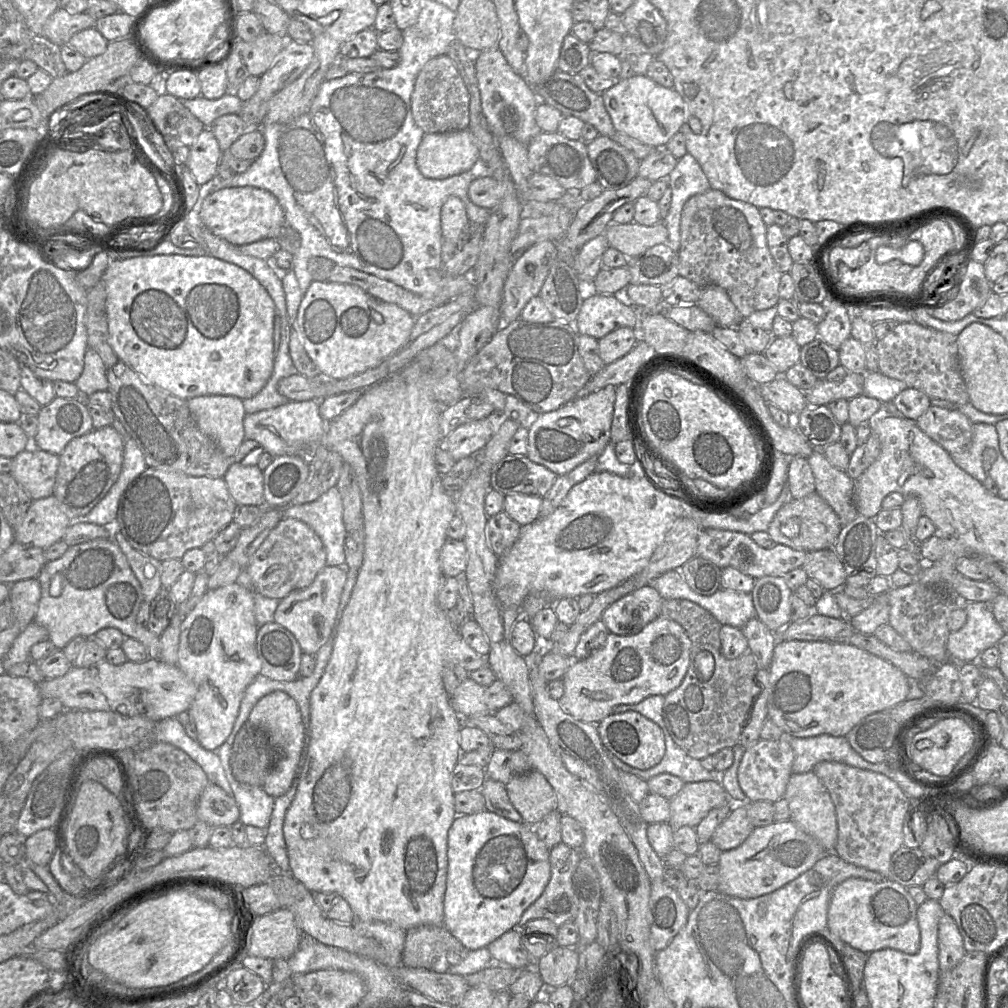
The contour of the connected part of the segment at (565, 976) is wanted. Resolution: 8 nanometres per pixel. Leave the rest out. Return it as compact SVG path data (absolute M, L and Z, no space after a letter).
M557 945L536 961L536 969L547 988L557 988L571 982L578 961L576 948Z

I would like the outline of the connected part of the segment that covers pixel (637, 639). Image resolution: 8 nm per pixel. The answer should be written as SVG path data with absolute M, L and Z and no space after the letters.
M660 616L645 625L638 633L617 635L609 633L605 644L582 660L573 660L561 678L564 693L558 700L561 707L576 720L597 725L612 714L615 706L637 704L651 695L665 696L684 679L690 662L691 641L685 629L676 621Z

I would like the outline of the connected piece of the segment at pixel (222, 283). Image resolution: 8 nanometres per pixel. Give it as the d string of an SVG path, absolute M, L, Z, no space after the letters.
M182 255L138 256L111 261L102 275L102 280L106 290L109 344L119 361L133 369L147 382L183 400L206 395L228 395L248 399L258 394L267 384L274 368L273 330L276 307L267 290L246 270L210 255L195 257Z

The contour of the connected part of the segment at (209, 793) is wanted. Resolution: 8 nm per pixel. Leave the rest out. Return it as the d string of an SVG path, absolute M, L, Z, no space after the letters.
M209 783L199 798L197 817L212 828L230 827L240 820L240 810L235 798Z

